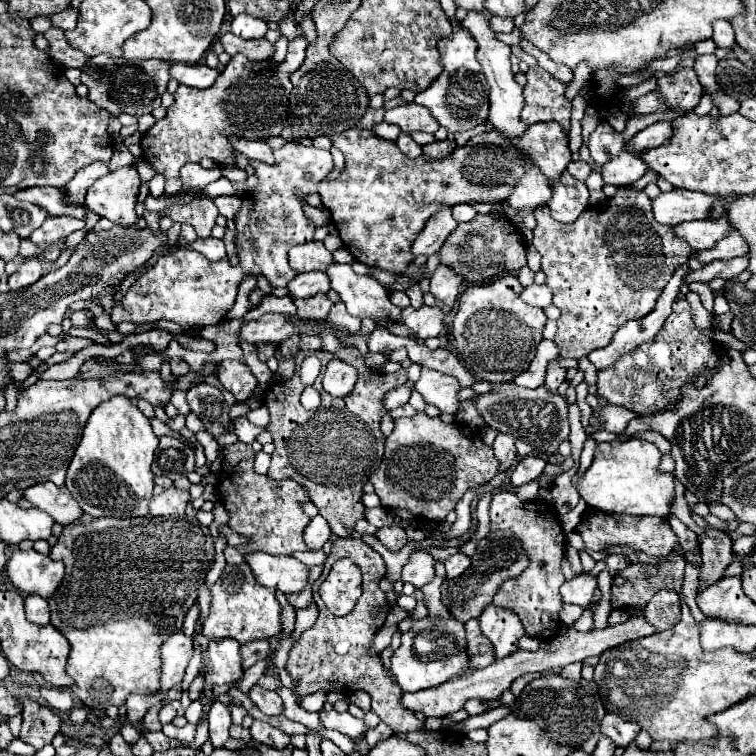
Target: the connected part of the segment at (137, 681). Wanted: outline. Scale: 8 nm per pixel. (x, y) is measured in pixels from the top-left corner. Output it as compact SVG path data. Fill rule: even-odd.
M84 514L78 522L66 526L56 542L56 546L52 546L50 558L52 560L62 560L66 564L66 576L62 586L58 588L58 592L48 600L50 610L52 610L52 624L68 638L70 642L70 656L68 656L68 664L66 664L66 672L70 678L74 678L74 686L70 688L70 692L82 700L86 706L102 706L106 708L108 704L114 706L122 706L126 702L126 698L130 694L154 694L154 690L158 690L160 686L160 674L162 674L162 664L160 664L160 646L166 642L166 638L170 638L170 634L182 630L182 622L184 616L188 612L188 608L196 602L198 598L198 582L202 582L202 578L206 576L200 570L200 550L204 546L204 542L210 538L210 530L206 526L202 526L198 520L188 518L188 516L178 516L178 518L164 518L164 516L144 516L144 518L94 518Z

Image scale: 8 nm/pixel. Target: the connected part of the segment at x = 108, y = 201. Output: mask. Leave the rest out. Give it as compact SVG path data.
M124 166L116 172L110 172L94 182L86 194L86 206L122 226L134 226L136 216L136 198L138 198L140 178L136 168Z

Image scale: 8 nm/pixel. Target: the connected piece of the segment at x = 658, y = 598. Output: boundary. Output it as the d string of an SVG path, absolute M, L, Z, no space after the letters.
M674 590L656 592L654 598L644 608L646 622L658 632L664 632L680 622L680 596Z

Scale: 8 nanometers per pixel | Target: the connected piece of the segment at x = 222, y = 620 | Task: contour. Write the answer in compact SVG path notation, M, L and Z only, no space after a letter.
M226 566L218 582L212 586L212 604L210 614L204 620L202 634L208 640L234 638L240 644L248 644L254 640L270 640L282 632L280 622L280 604L276 600L276 590L264 588L256 582L250 566Z

